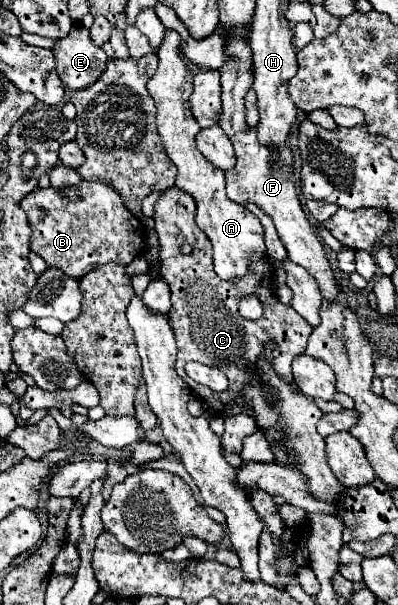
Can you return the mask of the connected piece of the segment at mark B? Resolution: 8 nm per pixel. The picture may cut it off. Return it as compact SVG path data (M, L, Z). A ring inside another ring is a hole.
M81 181L81 185L75 185L73 189L53 189L53 187L35 189L33 193L25 195L25 199L21 201L21 209L27 214L27 221L31 225L29 249L39 257L43 257L43 261L49 267L57 267L73 279L81 279L85 277L85 273L89 273L89 269L95 269L109 261L119 265L129 265L145 249L143 221L133 217L125 209L121 195L117 195L117 191L111 185Z

